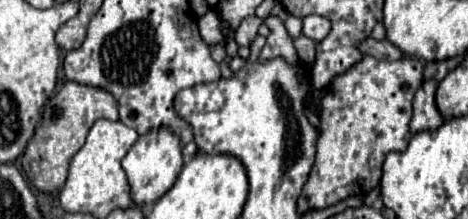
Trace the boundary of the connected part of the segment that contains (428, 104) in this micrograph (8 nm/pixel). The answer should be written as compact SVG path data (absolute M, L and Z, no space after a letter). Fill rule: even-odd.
M432 78L432 80L426 80L416 90L416 96L414 96L414 116L412 116L412 122L410 122L410 132L412 134L422 132L422 130L434 130L434 128L442 126L444 118L438 112L436 102L434 102L436 86L438 86L438 82Z

